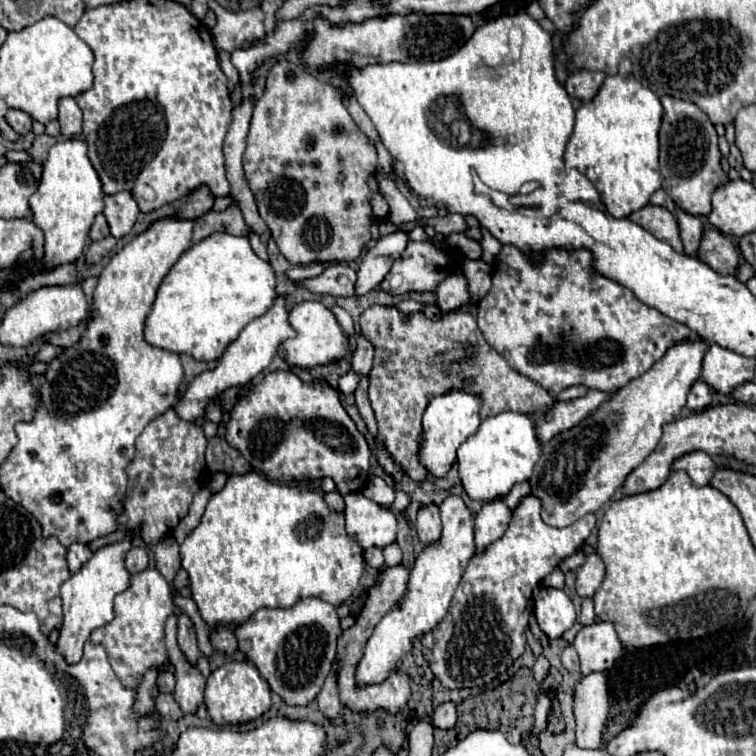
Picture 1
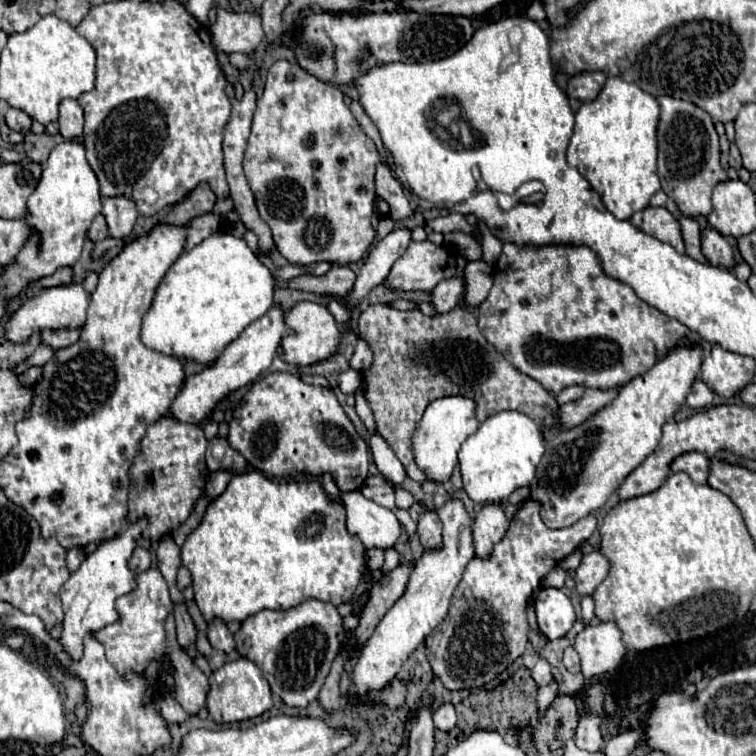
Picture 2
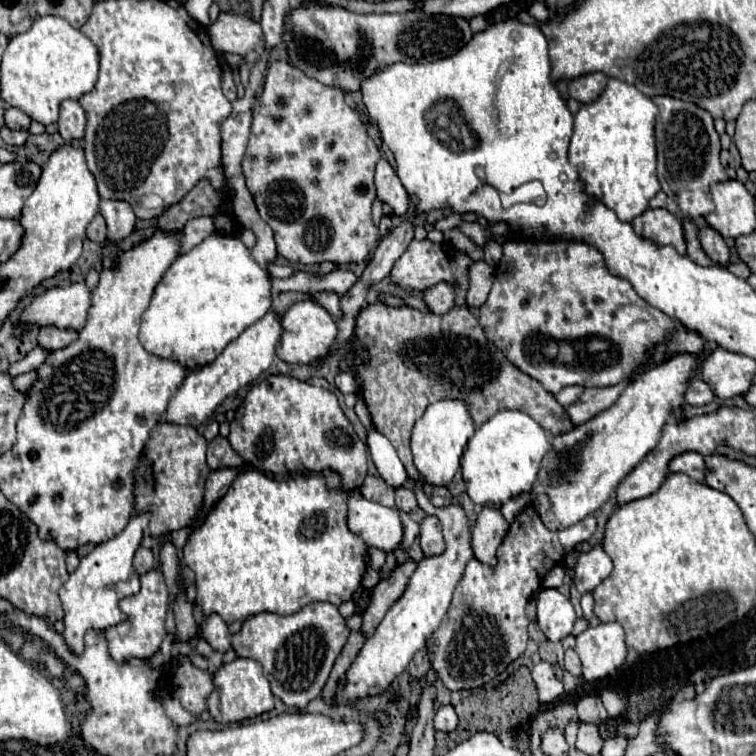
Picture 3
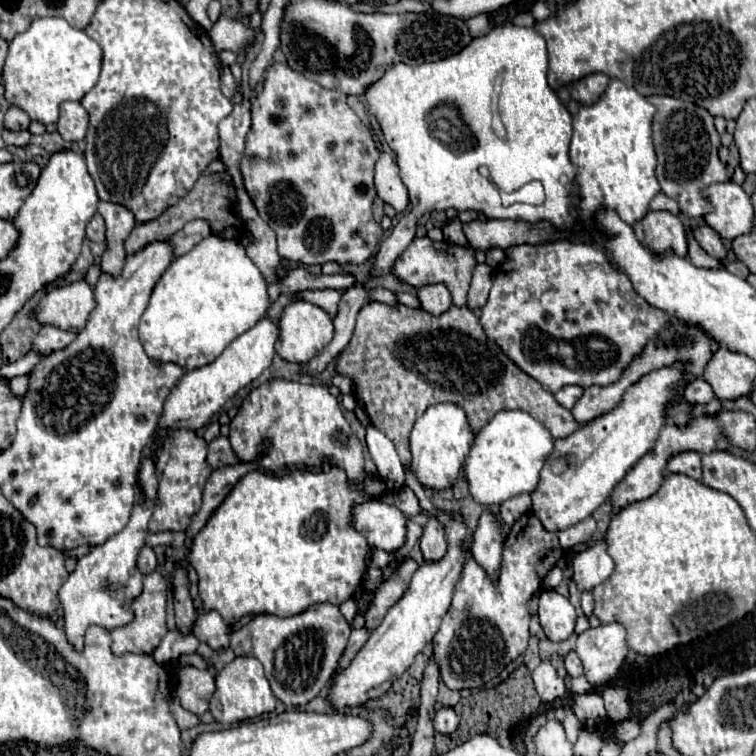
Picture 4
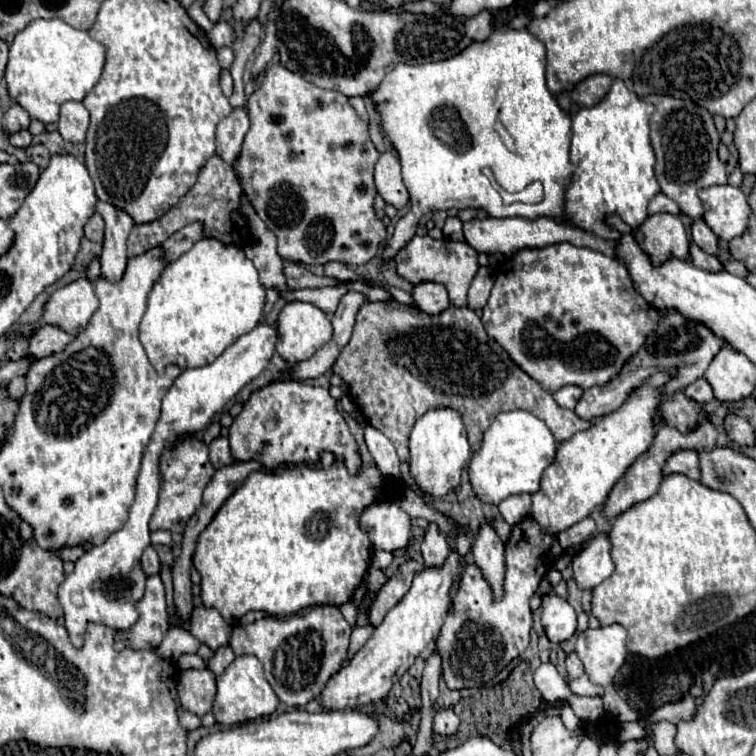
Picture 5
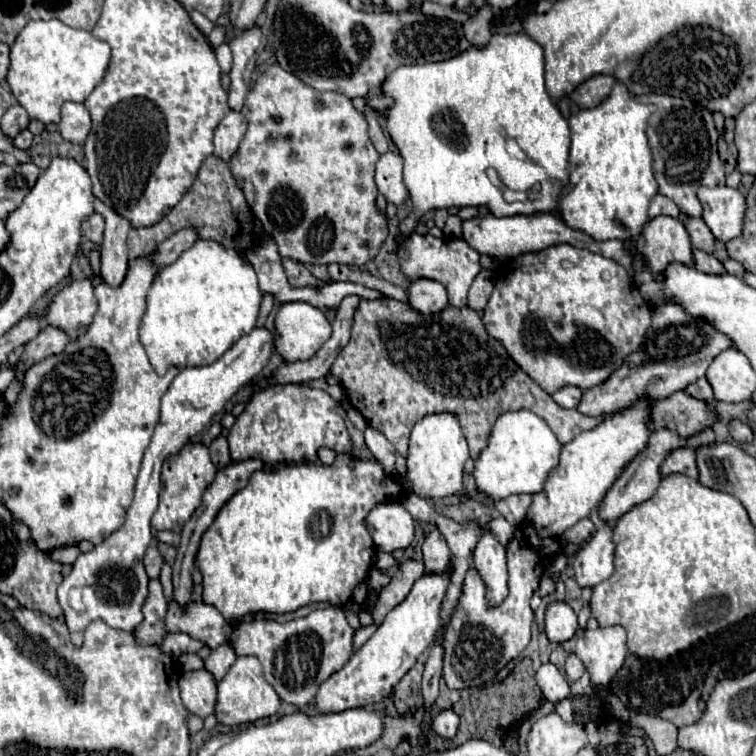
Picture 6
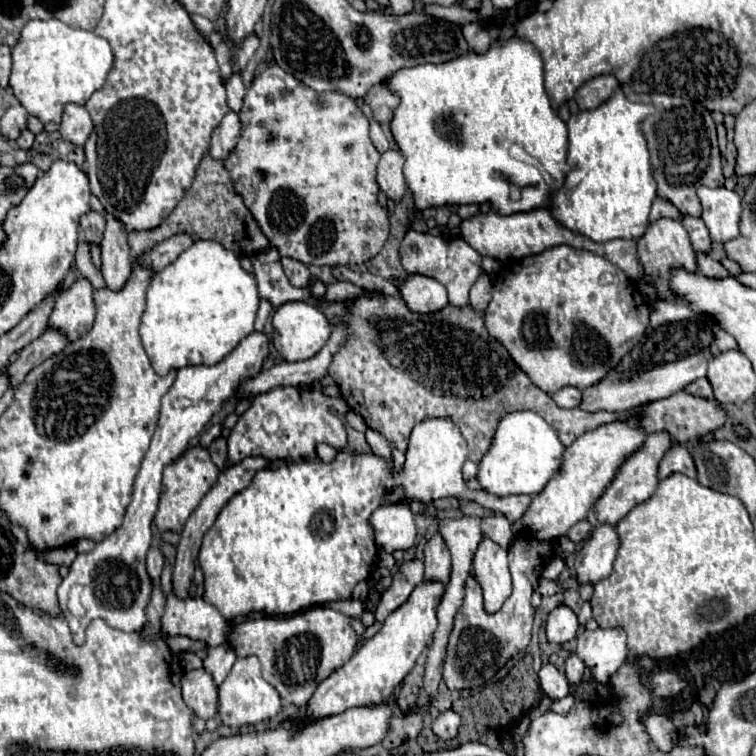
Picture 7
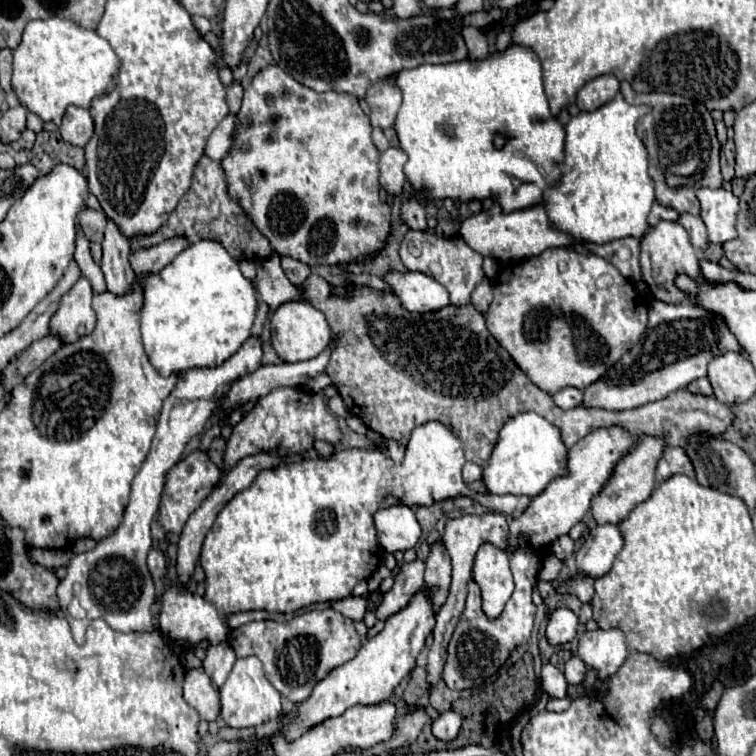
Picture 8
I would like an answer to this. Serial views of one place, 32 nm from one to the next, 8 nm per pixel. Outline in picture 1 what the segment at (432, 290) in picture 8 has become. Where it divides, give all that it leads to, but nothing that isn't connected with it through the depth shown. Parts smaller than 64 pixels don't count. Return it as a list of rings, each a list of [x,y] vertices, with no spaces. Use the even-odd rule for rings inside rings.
[[[462,272],[450,274],[436,290],[438,294],[438,308],[442,312],[450,312],[456,308],[466,308],[470,304],[470,290],[468,282]]]

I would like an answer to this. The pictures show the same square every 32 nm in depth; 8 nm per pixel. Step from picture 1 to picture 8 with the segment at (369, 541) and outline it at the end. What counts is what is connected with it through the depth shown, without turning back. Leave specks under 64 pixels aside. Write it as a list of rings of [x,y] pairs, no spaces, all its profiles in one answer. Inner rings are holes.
[[[396,504],[396,506],[378,510],[374,514],[374,526],[378,532],[380,546],[390,554],[398,550],[406,552],[414,548],[422,534],[420,524],[414,516],[414,510],[404,504]]]

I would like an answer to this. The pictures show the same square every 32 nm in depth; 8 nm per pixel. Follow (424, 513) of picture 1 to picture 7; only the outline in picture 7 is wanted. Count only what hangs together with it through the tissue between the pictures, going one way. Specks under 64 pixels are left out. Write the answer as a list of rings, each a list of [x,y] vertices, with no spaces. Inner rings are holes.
[[[438,532],[424,546],[424,564],[428,580],[450,580],[450,552]]]

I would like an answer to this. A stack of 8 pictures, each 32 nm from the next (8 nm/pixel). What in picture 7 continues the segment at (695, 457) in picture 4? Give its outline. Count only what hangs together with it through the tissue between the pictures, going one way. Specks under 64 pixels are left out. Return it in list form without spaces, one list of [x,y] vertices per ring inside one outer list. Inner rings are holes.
[[[674,446],[666,452],[666,456],[662,458],[660,468],[658,468],[658,478],[664,480],[676,472],[682,472],[690,478],[696,478],[696,466],[692,460],[692,452],[686,446]]]

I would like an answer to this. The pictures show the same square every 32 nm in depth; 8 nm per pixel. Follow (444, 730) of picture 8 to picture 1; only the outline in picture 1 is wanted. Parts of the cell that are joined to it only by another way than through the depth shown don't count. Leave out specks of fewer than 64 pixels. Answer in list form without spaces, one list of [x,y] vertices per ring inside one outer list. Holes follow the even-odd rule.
[[[442,702],[442,704],[434,710],[432,724],[434,724],[436,728],[442,728],[442,730],[454,728],[454,724],[456,724],[456,704],[454,704],[454,702]]]

